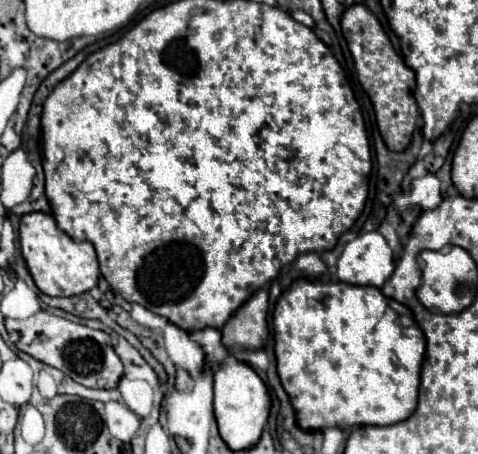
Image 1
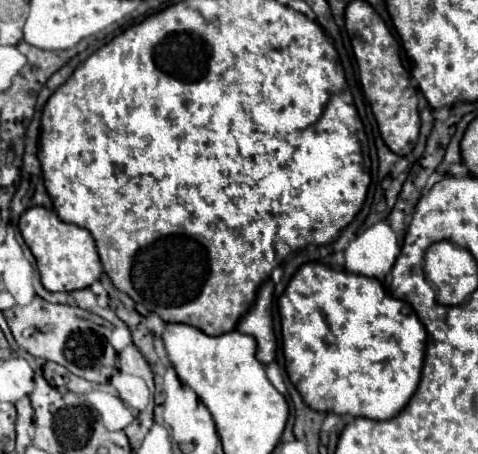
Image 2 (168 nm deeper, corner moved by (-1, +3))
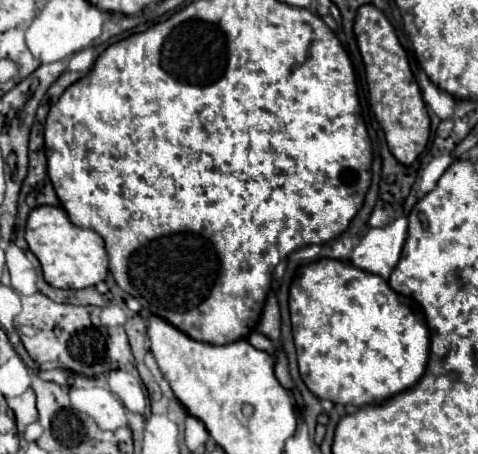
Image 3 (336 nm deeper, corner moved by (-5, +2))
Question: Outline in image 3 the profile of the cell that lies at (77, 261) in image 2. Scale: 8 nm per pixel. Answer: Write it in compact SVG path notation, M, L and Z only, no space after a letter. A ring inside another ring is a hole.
M42 205L32 209L26 223L26 241L30 251L38 257L46 283L58 289L84 289L106 279L108 275L108 255L104 241L98 233L90 229L76 227L70 223L62 207Z

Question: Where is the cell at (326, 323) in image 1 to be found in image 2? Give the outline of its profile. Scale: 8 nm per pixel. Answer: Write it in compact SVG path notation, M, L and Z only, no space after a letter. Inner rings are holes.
M318 262L304 264L292 276L290 284L278 300L282 346L288 378L308 408L320 414L350 414L370 420L390 420L402 412L418 388L426 348L424 324L416 314L400 314L402 308L404 302L388 296L382 284L374 278L332 270Z

